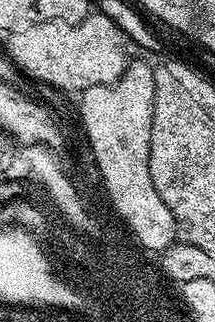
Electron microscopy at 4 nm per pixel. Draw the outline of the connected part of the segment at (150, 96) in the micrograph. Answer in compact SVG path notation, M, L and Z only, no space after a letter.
M131 60L127 64L124 75L111 85L93 85L83 89L80 94L77 116L83 119L83 129L86 132L84 141L93 142L95 155L100 160L105 182L108 183L107 195L113 210L118 214L119 221L130 230L131 237L138 242L143 250L151 254L161 254L163 249L175 244L179 236L178 224L168 211L168 203L160 199L156 187L152 187L152 175L148 171L148 151L152 139L152 107L154 106L154 65L149 60Z

